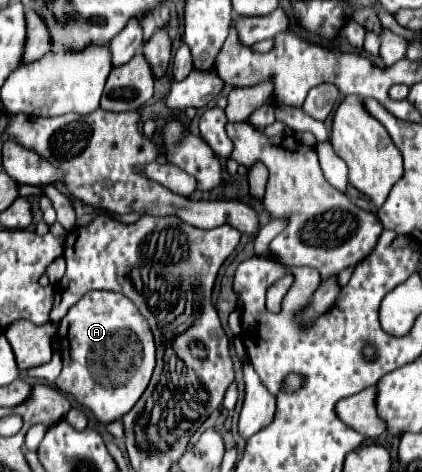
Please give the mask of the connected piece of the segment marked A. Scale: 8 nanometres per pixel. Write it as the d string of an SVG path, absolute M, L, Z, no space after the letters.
M92 290L68 310L64 324L68 324L68 356L54 382L56 388L74 396L104 424L122 418L146 390L156 366L154 334L146 318L126 296Z

